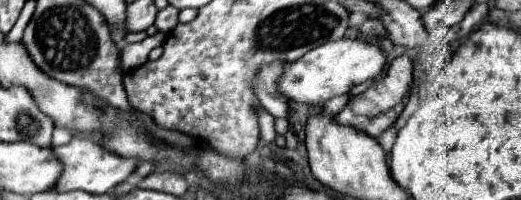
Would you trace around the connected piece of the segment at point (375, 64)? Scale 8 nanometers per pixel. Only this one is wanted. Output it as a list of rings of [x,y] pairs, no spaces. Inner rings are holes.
[[[338,39],[318,45],[308,51],[302,59],[286,65],[284,75],[278,83],[278,89],[292,101],[322,105],[324,101],[350,93],[350,89],[368,79],[376,79],[386,65],[386,53],[376,45],[362,39]]]

